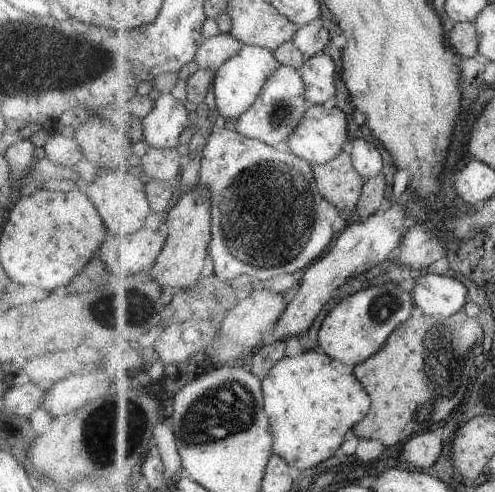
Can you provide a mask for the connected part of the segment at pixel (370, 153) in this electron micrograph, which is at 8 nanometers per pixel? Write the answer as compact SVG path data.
M358 138L350 143L349 150L353 156L353 162L358 171L365 176L366 180L379 176L384 170L384 156L380 148L366 138Z

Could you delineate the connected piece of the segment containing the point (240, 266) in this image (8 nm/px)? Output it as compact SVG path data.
M215 128L213 133L209 136L203 157L199 184L213 192L214 231L213 242L209 250L213 257L216 274L220 274L223 279L230 280L230 282L233 281L234 278L238 278L240 274L247 274L252 280L255 278L258 280L266 280L280 274L294 274L294 272L298 272L298 270L306 270L329 252L340 232L340 210L330 202L329 199L326 199L325 196L322 195L322 192L319 190L319 182L315 178L313 166L310 162L295 156L284 147L276 148L269 146L260 140L250 139L239 134L236 129L228 130L228 128L222 130Z

